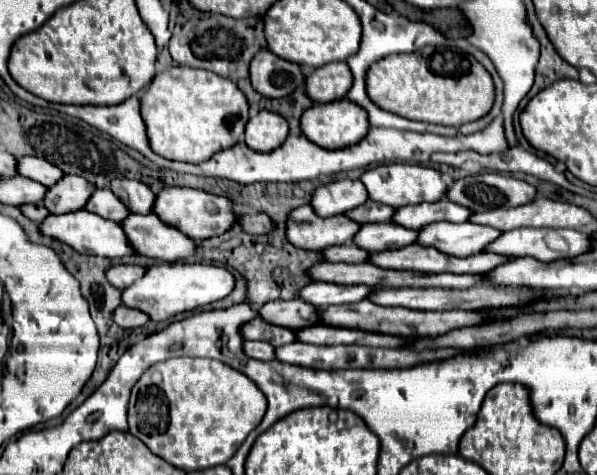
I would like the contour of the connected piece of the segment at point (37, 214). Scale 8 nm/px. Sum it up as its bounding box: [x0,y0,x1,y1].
[21,205,51,223]

